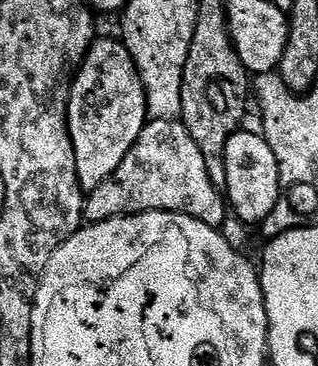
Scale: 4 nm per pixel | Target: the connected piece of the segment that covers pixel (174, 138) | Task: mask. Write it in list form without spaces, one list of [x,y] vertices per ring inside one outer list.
[[[150,118],[139,133],[135,145],[121,159],[121,164],[113,170],[108,179],[104,179],[94,191],[88,192],[83,203],[83,215],[89,223],[98,223],[108,219],[117,219],[120,215],[138,215],[144,211],[180,211],[187,217],[195,217],[208,227],[220,228],[227,216],[227,203],[222,192],[213,184],[214,176],[209,170],[203,153],[199,153],[199,145],[191,137],[185,124],[177,119]]]

